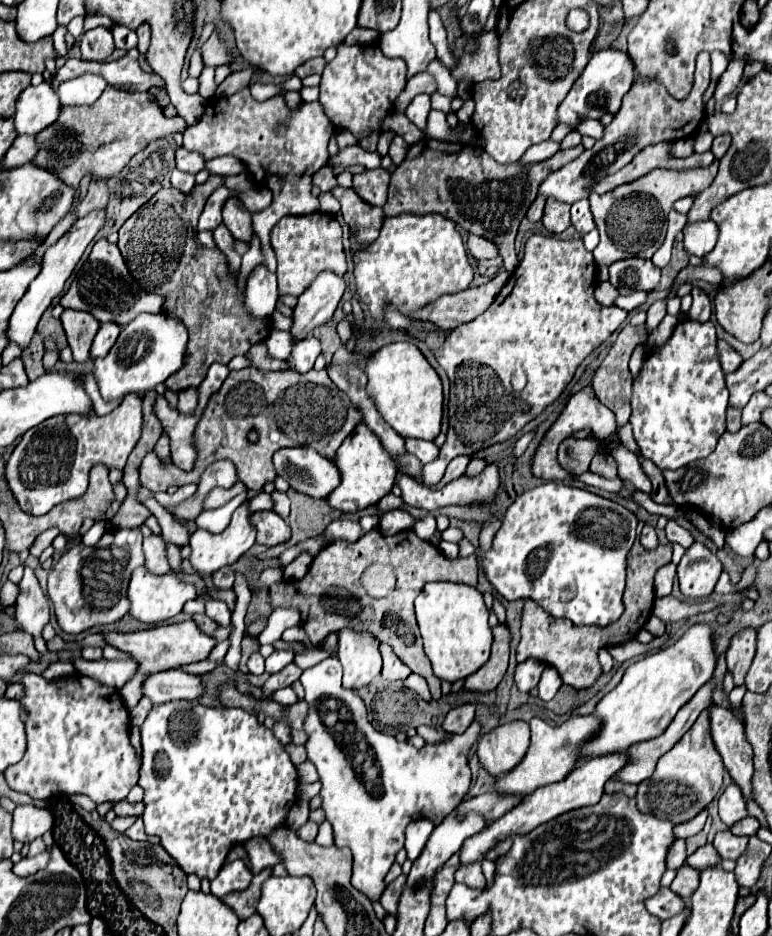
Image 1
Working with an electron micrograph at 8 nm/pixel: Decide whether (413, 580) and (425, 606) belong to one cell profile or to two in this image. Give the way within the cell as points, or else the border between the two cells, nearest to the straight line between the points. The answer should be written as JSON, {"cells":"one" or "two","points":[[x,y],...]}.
{"cells":"two","points":[[429,661],[424,652],[421,634],[415,619],[415,607],[413,607],[418,594],[424,589],[426,584],[432,582],[453,582],[476,587]]}

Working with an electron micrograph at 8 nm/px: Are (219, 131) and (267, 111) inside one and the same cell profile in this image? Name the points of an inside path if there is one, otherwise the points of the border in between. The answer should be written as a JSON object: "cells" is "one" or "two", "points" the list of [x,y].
{"cells":"one","points":[[218,126],[241,125]]}

